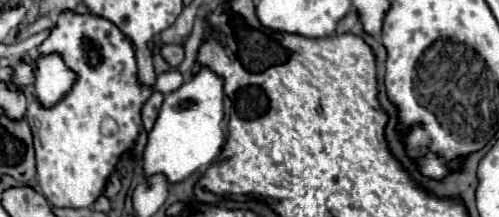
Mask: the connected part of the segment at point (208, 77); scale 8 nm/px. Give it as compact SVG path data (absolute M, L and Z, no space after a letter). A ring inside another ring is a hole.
M201 69L183 87L165 95L163 107L149 133L149 141L143 153L145 175L163 173L171 183L187 179L199 167L209 165L221 153L225 143L223 121L223 81L209 69Z

